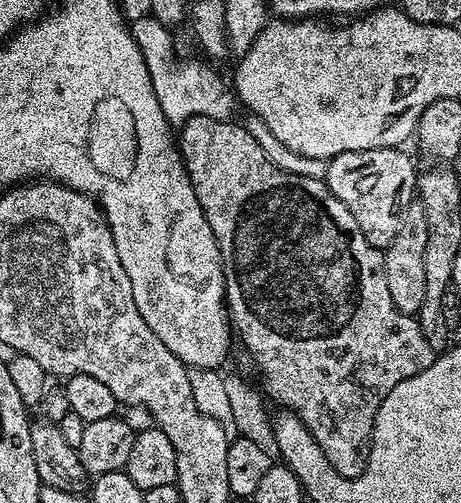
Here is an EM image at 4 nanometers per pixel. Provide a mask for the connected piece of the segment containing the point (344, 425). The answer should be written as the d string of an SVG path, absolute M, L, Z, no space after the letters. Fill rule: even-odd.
M209 116L187 117L184 129L179 129L178 143L180 154L184 158L184 165L190 174L190 182L194 186L194 194L198 194L198 206L202 206L202 214L206 214L206 222L210 222L210 230L214 230L214 238L218 238L218 250L222 254L224 263L224 299L228 306L228 314L232 322L235 335L244 343L246 351L252 355L260 376L264 379L263 391L267 399L281 404L281 409L292 412L306 426L311 443L317 444L326 454L330 466L338 470L346 478L353 480L366 470L366 462L370 458L372 449L372 431L374 418L378 414L378 406L398 386L398 382L406 382L406 378L414 378L414 374L422 374L437 358L426 342L425 335L416 316L407 316L394 306L394 298L390 298L390 286L386 286L386 270L384 269L383 251L370 242L366 242L366 234L358 230L358 222L354 222L354 214L334 198L324 180L306 178L302 174L290 174L282 170L254 142L254 138L243 123L231 124L227 118L215 120Z

